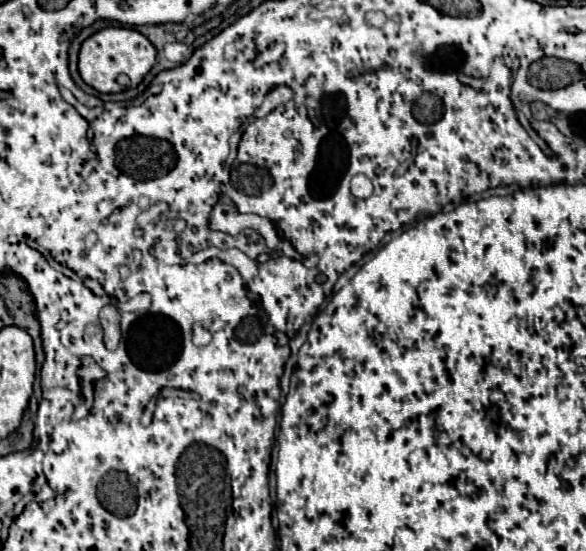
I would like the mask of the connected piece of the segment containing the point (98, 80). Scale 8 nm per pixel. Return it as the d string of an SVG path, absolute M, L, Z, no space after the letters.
M107 27L93 37L89 37L79 51L79 73L87 85L91 85L99 93L119 93L121 85L117 83L117 75L125 73L137 87L143 77L153 69L157 57L157 49L153 43L135 29L127 27Z

